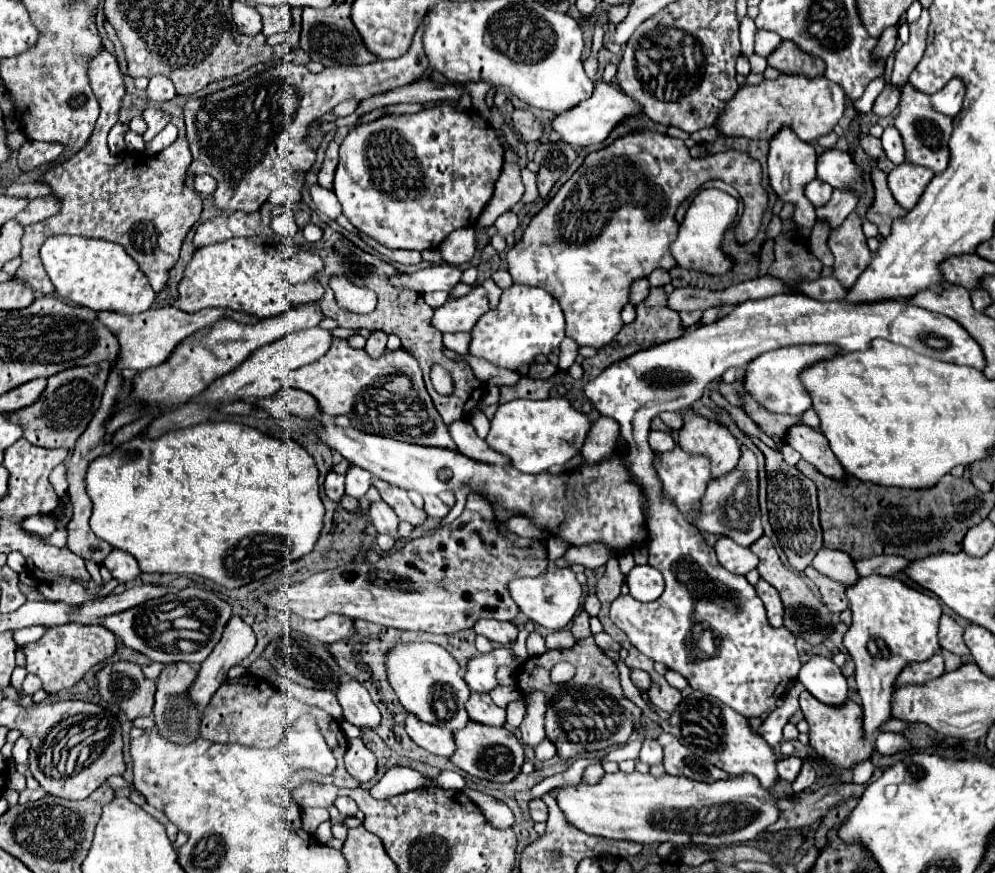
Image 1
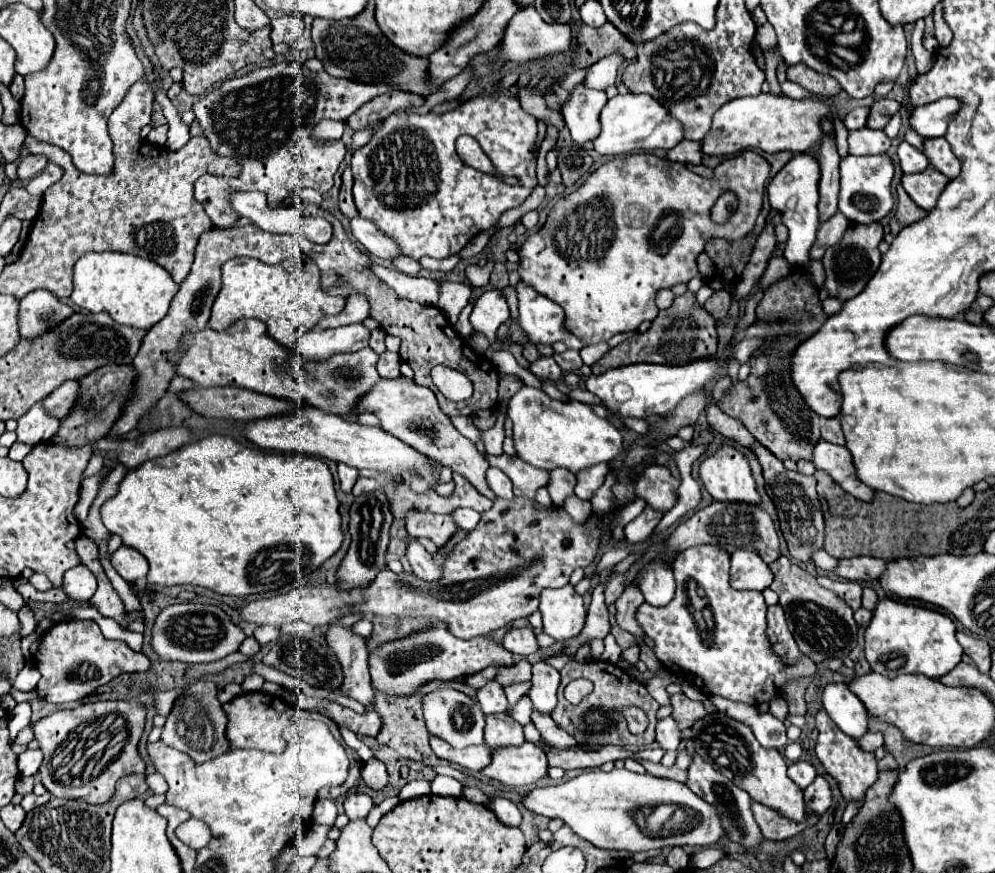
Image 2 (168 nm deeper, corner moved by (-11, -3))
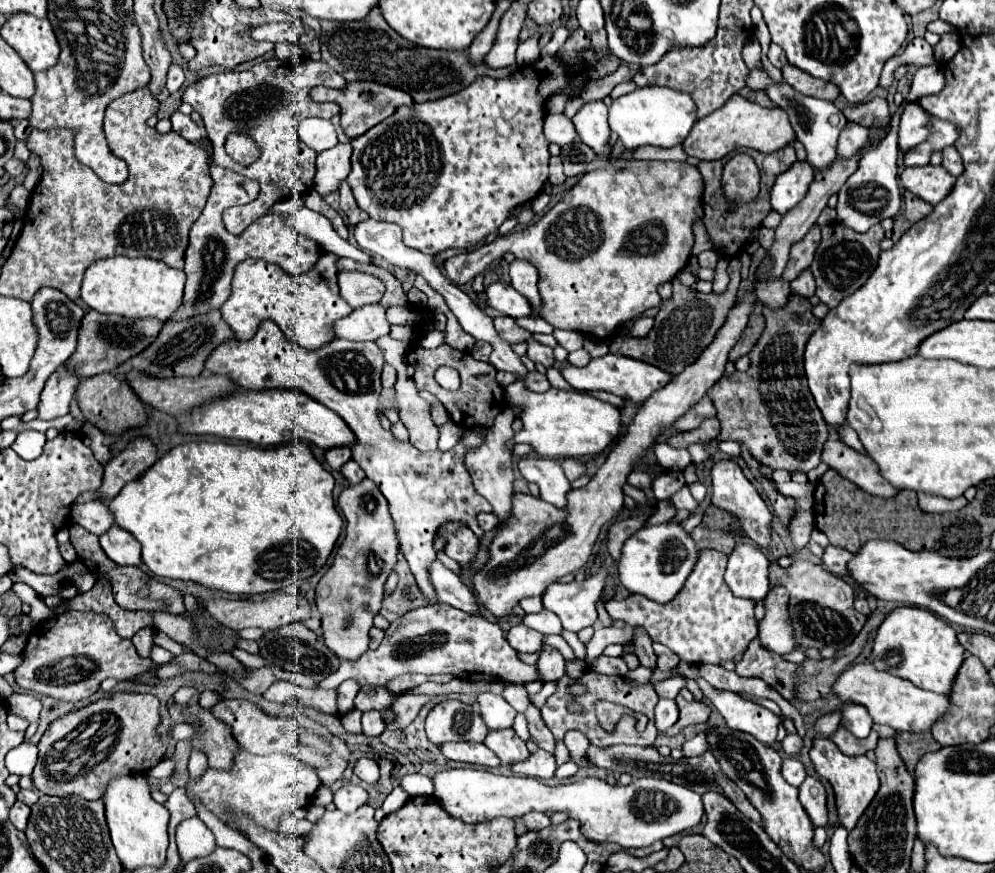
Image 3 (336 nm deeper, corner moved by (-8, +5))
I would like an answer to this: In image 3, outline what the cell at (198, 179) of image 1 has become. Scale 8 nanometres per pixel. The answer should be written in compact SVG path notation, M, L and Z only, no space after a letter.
M296 198L278 200L270 208L270 212L282 216L288 226L292 226L296 232L308 236L310 240L314 240L324 252L332 252L336 256L346 256L360 264L374 264L370 254L352 246L348 240L342 240L324 214L314 212L306 206L296 206L296 202L302 202L302 200L296 200Z

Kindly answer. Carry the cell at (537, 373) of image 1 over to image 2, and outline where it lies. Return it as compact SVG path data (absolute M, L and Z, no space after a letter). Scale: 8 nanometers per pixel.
M541 356L541 358L535 360L535 362L531 362L529 370L531 370L539 380L557 380L557 378L563 374L561 368L557 366L557 362L555 362L553 358L545 358L545 356Z

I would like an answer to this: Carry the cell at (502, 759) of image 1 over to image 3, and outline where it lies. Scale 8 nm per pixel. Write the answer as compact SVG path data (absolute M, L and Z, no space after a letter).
M536 750L532 752L526 760L514 762L508 766L514 774L518 776L530 776L530 778L538 778L538 780L546 780L554 776L556 770L556 760L552 754L548 754L546 750Z

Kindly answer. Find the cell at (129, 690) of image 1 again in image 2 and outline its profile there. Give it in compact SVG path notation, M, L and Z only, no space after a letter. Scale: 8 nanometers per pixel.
M169 690L169 692L155 692L153 696L155 696L155 708L157 708L157 712L159 712L159 714L163 714L163 716L167 716L167 714L171 712L171 706L173 706L175 698L179 696L179 692L177 692L177 690Z

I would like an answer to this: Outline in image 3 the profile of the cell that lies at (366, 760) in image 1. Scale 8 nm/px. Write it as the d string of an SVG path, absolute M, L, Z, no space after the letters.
M360 758L360 760L356 762L354 774L356 774L362 782L374 784L374 782L378 782L378 778L380 778L380 768L378 768L378 764L376 764L374 760L370 760L370 758Z

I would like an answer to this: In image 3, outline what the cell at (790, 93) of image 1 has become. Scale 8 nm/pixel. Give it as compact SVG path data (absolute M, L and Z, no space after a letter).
M734 94L722 108L698 120L682 146L688 156L694 156L698 160L720 160L722 156L730 154L740 146L754 148L768 154L788 144L794 144L794 140L796 140L796 132L792 130L792 124L784 108L780 106L766 108L766 106L760 106L758 102L742 98L740 94Z

